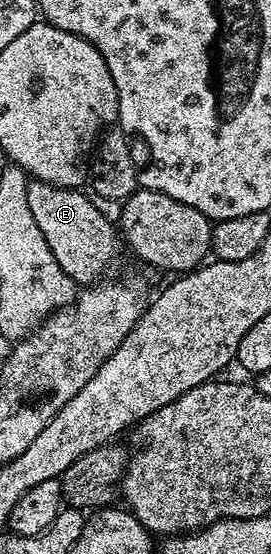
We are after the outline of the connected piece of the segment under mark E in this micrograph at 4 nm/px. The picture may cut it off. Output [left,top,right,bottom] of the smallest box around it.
[26,180,120,287]

